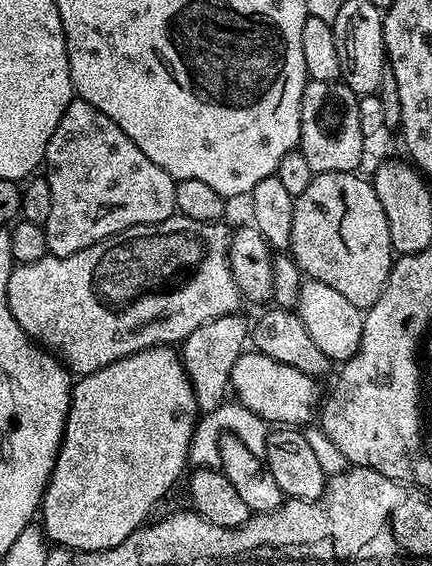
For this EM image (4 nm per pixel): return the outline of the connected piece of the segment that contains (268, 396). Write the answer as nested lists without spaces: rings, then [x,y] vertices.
[[[243,351],[236,359],[230,375],[230,389],[232,393],[235,393],[233,396],[238,403],[255,412],[264,421],[268,423],[278,421],[274,423],[279,423],[284,427],[300,427],[304,425],[304,421],[310,421],[313,417],[315,420],[320,409],[318,385],[319,382],[304,371],[290,367],[288,363],[280,363],[276,359],[257,351]]]

